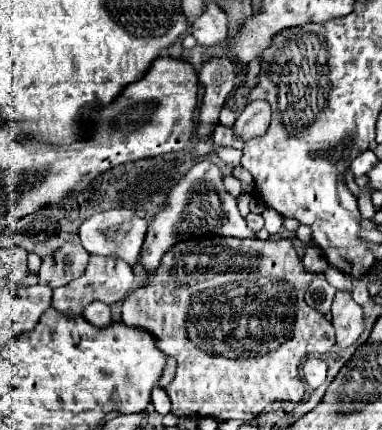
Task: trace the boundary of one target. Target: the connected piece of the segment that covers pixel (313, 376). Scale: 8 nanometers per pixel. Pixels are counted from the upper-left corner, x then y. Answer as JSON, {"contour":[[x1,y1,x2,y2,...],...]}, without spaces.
{"contour":[[318,357,308,359,306,365,304,365,304,369,302,369,306,383,308,383,312,389,320,387,320,385,326,381,326,369,328,369,328,363,326,363,324,359,318,359]]}

